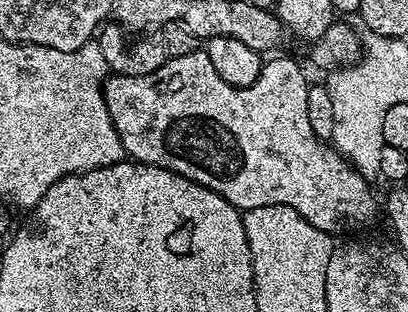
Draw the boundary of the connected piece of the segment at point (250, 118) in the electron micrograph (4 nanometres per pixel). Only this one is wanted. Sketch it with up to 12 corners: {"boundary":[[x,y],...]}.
{"boundary":[[207,52],[103,93],[132,161],[332,235],[373,190],[315,136],[304,72]]}

